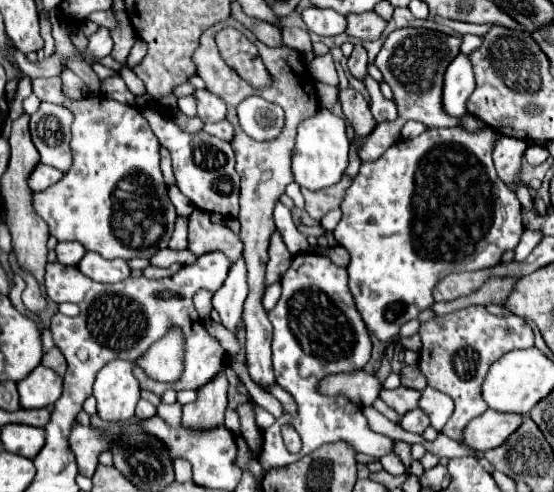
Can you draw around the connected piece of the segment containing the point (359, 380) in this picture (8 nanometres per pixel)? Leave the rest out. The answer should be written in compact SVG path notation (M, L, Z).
M359 370L355 374L329 376L321 382L319 388L323 394L345 394L357 402L357 406L371 406L379 398L383 384L373 374Z

